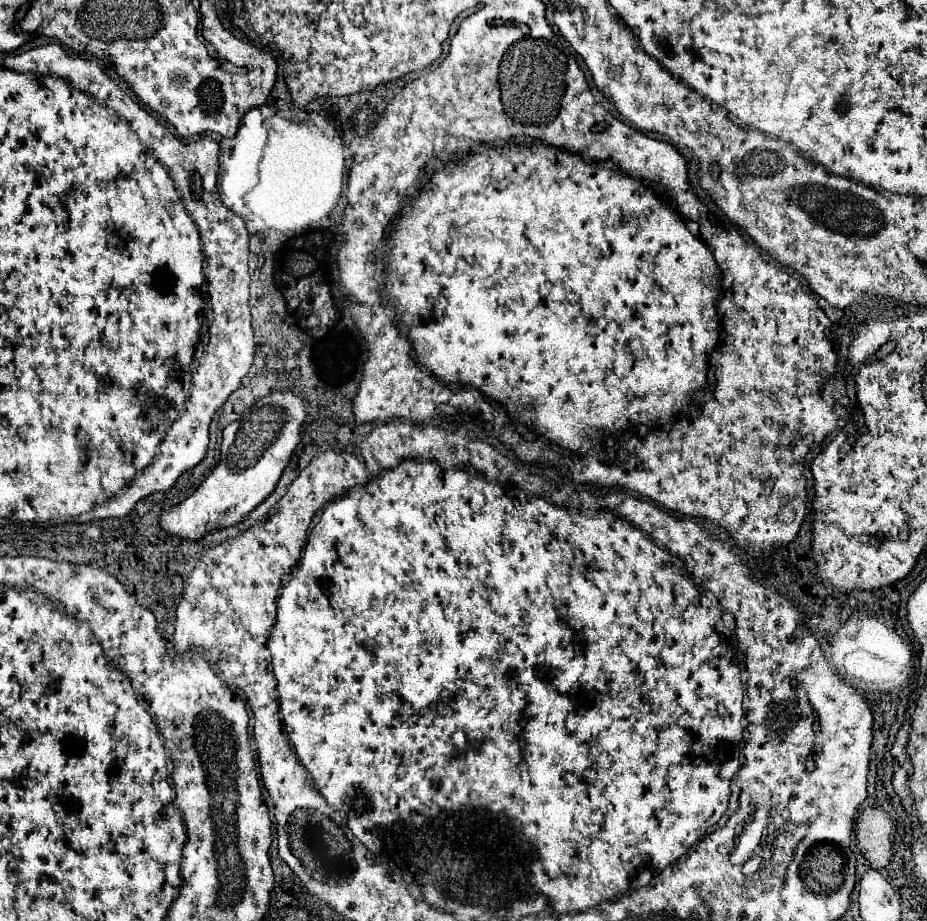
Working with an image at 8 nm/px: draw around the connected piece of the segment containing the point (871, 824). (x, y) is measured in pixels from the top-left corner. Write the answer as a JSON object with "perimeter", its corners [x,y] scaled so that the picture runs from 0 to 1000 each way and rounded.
{"perimeter":[[[936,876],[923,889],[926,924],[936,933],[941,944],[951,944],[962,933],[964,889],[949,876]]]}

